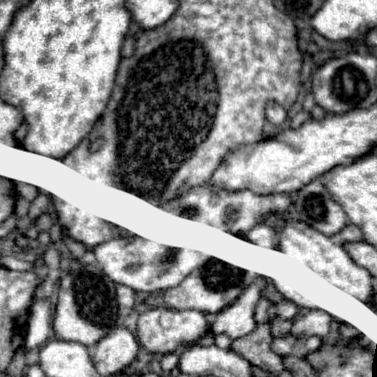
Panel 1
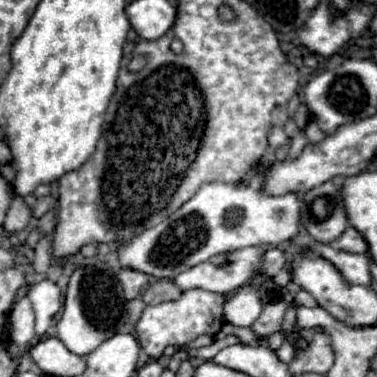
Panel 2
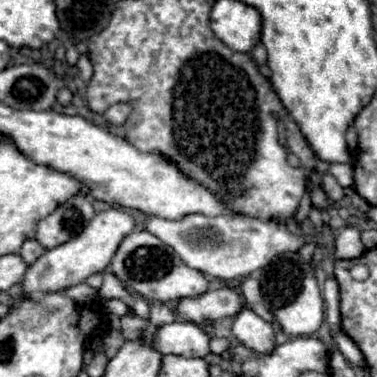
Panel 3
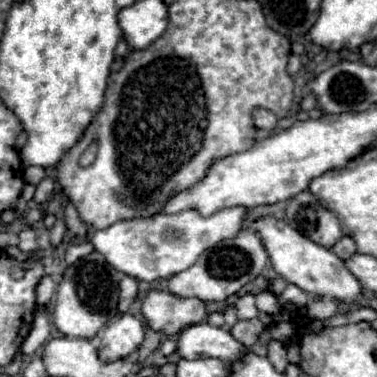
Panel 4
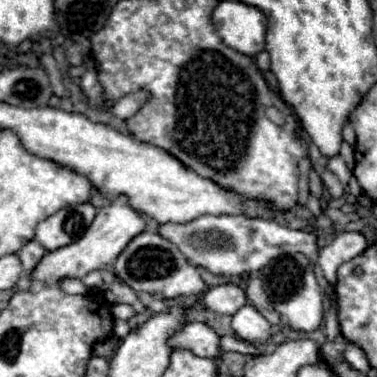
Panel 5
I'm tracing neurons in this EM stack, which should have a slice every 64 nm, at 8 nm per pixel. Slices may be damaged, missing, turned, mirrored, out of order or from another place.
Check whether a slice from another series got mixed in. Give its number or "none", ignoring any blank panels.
none

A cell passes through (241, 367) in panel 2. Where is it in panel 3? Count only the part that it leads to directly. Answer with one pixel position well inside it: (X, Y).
(187, 340)

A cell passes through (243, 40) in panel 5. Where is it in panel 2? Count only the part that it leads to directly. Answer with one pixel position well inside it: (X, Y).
(152, 16)

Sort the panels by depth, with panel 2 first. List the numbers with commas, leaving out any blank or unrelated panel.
2, 1, 4, 3, 5

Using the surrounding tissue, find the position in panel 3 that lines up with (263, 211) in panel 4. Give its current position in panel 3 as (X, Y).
(113, 211)

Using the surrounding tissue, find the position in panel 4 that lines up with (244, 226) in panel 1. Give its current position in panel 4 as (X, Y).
(239, 236)

